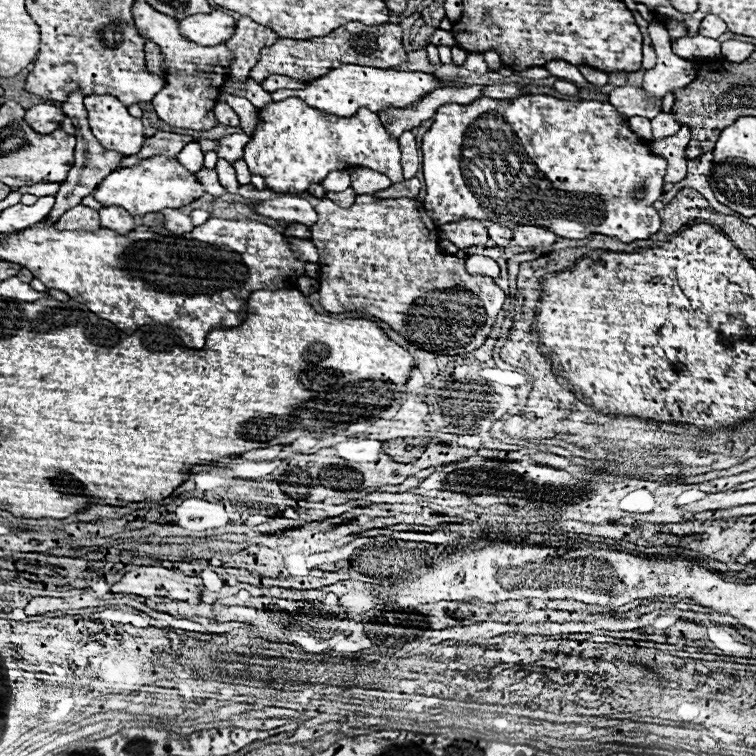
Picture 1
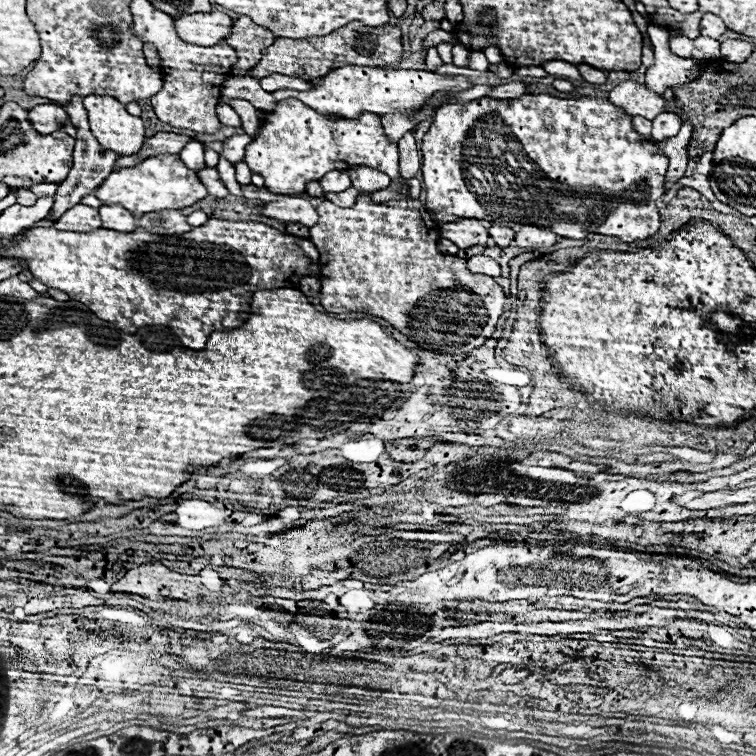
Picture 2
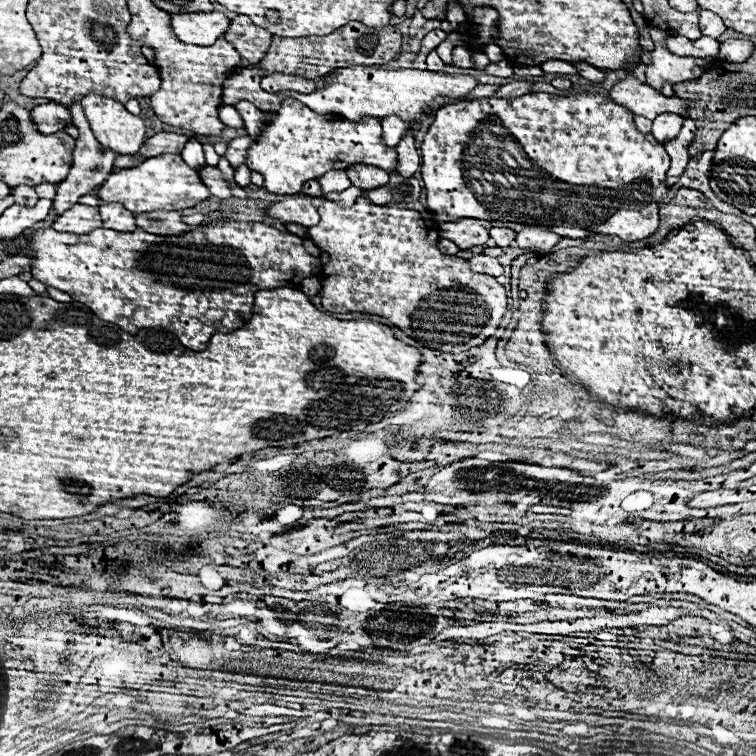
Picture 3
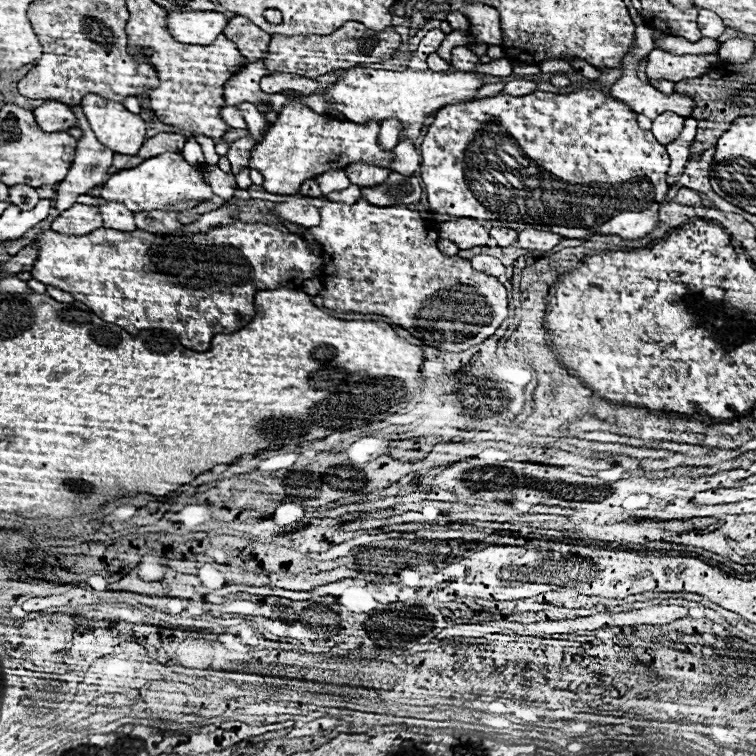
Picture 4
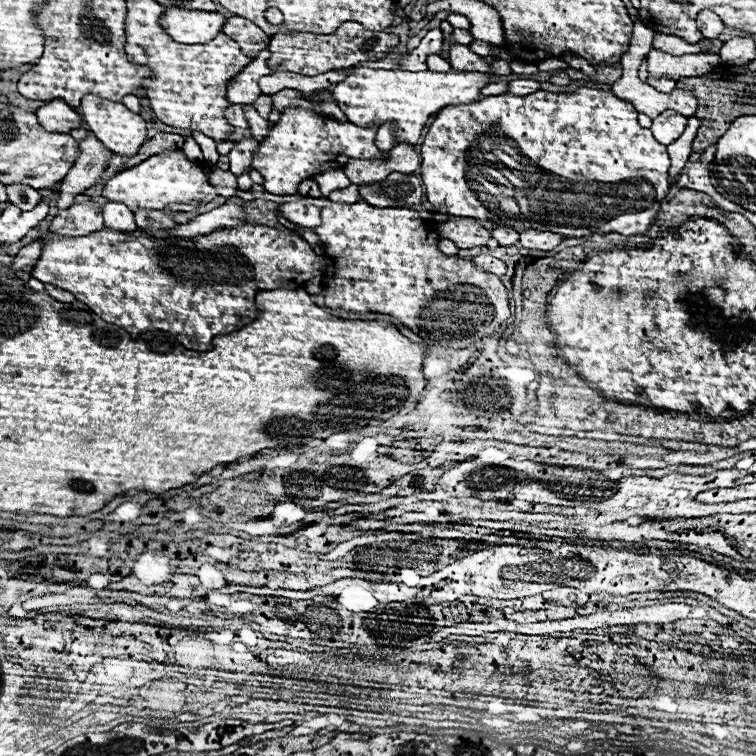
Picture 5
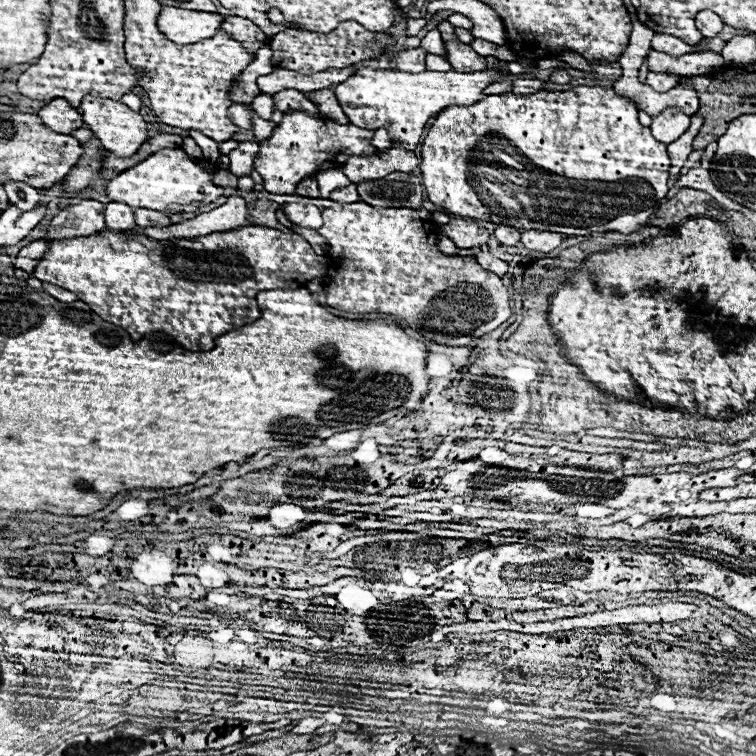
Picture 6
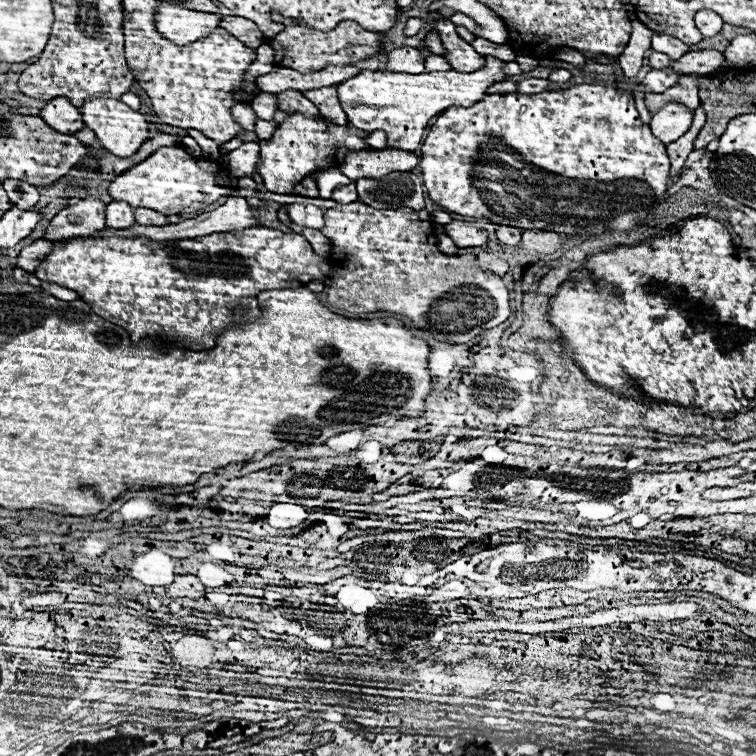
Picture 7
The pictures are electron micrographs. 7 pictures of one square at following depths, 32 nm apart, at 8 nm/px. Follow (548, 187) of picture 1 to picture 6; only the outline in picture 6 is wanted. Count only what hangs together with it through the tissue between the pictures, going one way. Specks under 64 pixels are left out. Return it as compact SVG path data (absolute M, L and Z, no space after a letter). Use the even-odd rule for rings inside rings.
M576 86L572 90L566 90L566 92L538 92L538 94L528 94L528 96L522 96L522 94L494 94L494 96L486 96L484 100L472 104L472 106L450 106L446 110L442 110L438 116L436 116L436 122L430 126L428 130L428 136L426 140L422 142L422 148L420 148L420 171L423 180L423 185L426 186L426 192L428 192L428 198L432 204L436 204L442 212L450 212L450 214L458 214L462 218L476 218L476 220L486 220L486 222L494 222L494 224L508 224L508 226L514 226L518 230L528 230L528 228L534 228L534 230L542 230L542 232L558 232L558 234L566 234L566 236L590 236L590 234L602 234L602 232L610 232L610 230L616 230L616 232L622 232L622 234L632 234L636 230L640 230L642 226L646 226L648 218L654 214L652 210L660 204L660 200L666 196L668 192L668 170L670 170L670 158L666 154L666 144L658 142L652 134L650 134L650 128L642 126L640 120L638 120L638 110L634 106L632 100L628 100L626 96L620 96L614 92L614 88L602 88L602 86Z

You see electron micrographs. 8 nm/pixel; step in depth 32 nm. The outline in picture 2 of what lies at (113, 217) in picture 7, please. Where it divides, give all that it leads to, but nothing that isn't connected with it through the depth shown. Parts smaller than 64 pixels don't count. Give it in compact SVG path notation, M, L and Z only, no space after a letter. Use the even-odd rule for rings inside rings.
M120 204L100 206L100 216L102 216L102 226L108 230L116 230L116 232L134 232L136 230L134 216Z

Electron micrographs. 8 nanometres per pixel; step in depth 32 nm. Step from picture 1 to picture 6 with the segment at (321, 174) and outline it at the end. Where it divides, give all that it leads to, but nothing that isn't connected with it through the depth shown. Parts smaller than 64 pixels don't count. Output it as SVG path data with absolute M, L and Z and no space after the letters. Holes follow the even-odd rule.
M288 110L282 122L274 128L268 140L260 142L260 152L254 162L254 168L264 178L264 188L272 194L294 194L296 186L318 172L340 168L352 154L376 154L376 148L370 144L372 130L356 128L352 124L336 124L324 120L322 116L308 116L300 110Z

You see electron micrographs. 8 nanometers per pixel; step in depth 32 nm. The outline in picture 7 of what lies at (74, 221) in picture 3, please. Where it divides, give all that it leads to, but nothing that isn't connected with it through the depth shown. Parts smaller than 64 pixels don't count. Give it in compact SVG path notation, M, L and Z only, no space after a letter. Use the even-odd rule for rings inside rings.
M88 196L78 204L60 210L46 228L46 240L68 240L78 236L92 236L106 226L106 202Z

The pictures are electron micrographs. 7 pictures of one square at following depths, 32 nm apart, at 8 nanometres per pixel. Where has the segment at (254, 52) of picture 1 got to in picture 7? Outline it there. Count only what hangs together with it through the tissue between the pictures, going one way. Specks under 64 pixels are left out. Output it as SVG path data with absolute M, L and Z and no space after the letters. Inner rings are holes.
M222 16L220 28L228 30L230 34L234 34L234 38L240 38L240 42L252 46L254 50L266 42L266 38L260 34L260 30L254 24L240 16Z

